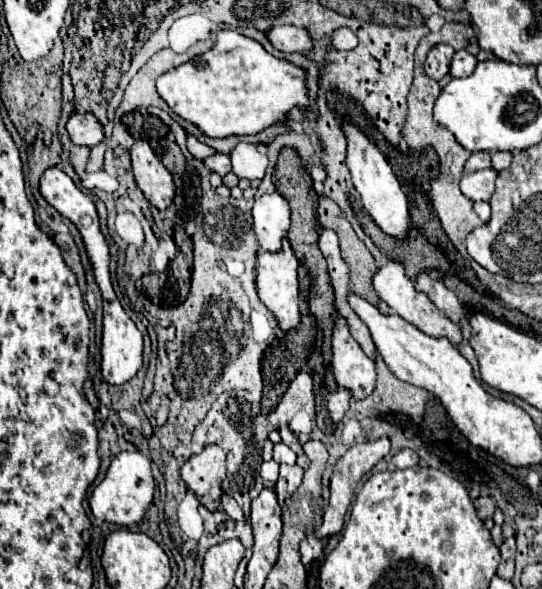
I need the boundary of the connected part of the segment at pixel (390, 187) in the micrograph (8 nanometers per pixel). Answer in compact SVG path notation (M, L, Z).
M341 120L341 128L347 138L347 166L353 176L353 186L359 192L363 208L369 212L369 216L385 234L395 238L405 238L409 230L409 204L395 172L391 170L381 150L365 136L363 130L359 130L355 124L347 120Z

